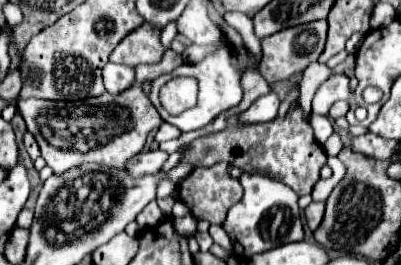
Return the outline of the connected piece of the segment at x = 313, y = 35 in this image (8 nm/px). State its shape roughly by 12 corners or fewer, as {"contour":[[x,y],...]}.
{"contour":[[327,23],[263,39],[259,71],[277,83],[323,53]]}

